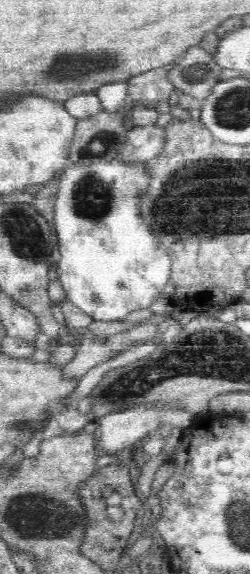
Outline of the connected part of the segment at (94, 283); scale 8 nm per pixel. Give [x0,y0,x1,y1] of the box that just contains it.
[54,157,172,321]

